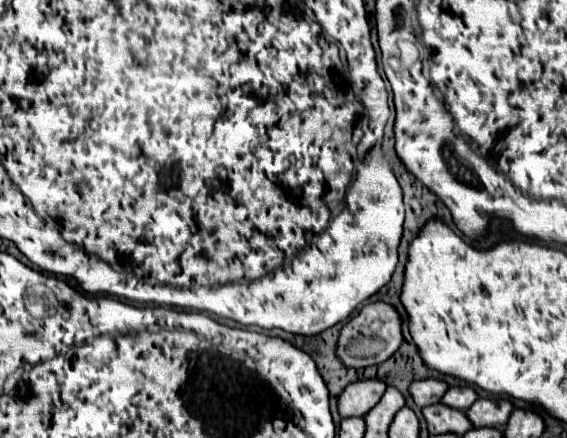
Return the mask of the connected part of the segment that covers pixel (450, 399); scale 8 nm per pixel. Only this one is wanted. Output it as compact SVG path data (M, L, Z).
M453 386L443 394L441 404L455 410L467 410L475 400L477 400L477 394L469 386Z

